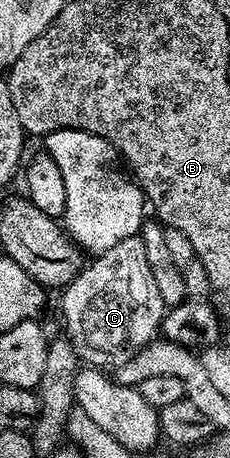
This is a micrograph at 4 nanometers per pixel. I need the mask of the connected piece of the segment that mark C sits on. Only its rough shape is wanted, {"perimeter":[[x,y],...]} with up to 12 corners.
{"perimeter":[[141,237],[61,291],[65,337],[90,368],[155,341],[167,307]]}

